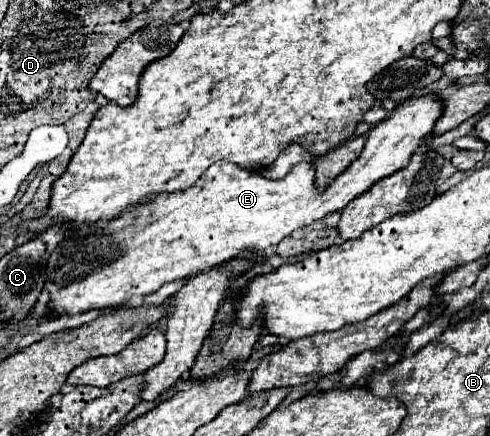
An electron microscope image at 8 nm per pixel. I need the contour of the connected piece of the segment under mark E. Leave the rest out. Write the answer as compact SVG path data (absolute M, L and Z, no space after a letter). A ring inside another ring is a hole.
M431 94L401 102L387 120L379 122L379 126L375 126L369 132L361 156L323 192L317 192L313 186L315 166L309 162L297 164L281 180L267 180L257 172L249 172L231 162L219 160L203 172L203 176L197 180L195 186L181 192L155 196L151 204L143 206L139 216L135 216L135 224L131 224L131 216L127 214L111 222L95 222L77 228L59 242L59 246L49 256L45 268L47 272L45 288L49 290L51 296L47 308L51 312L51 318L59 318L63 314L67 316L83 314L89 310L115 310L133 296L147 296L167 282L195 276L199 272L209 270L211 266L219 266L231 258L237 258L241 250L265 252L277 246L293 230L313 224L315 220L325 218L329 212L347 206L347 202L351 202L367 188L371 188L375 180L381 180L405 168L411 154L423 146L423 138L429 138L433 134L433 124L441 116L441 110L443 106Z

